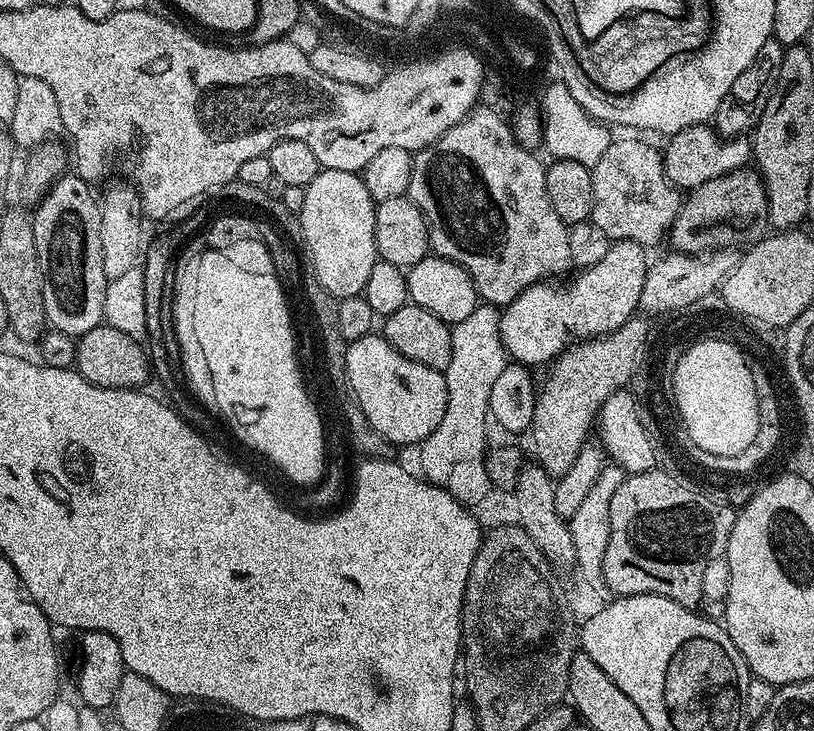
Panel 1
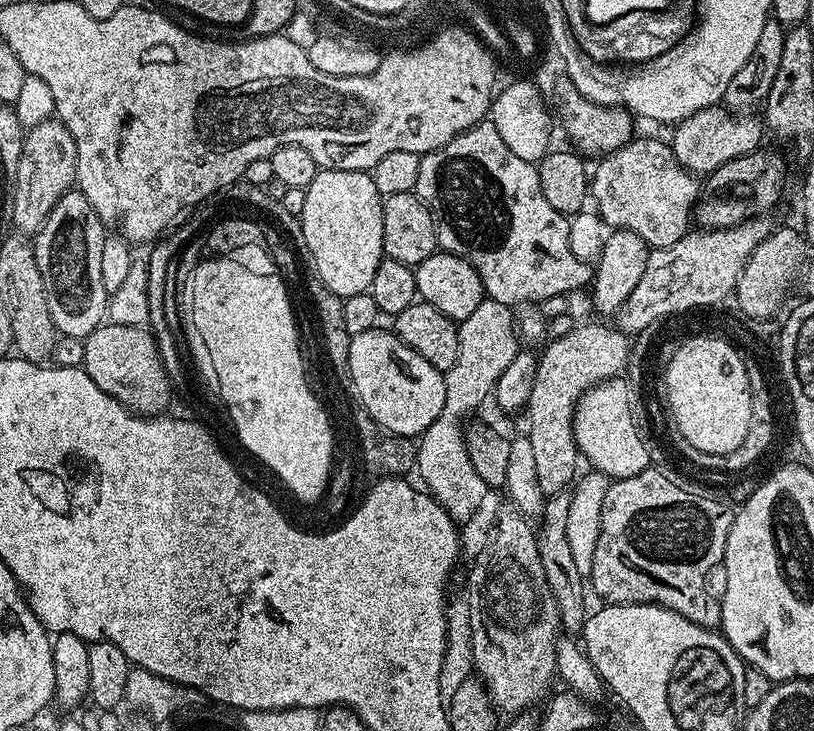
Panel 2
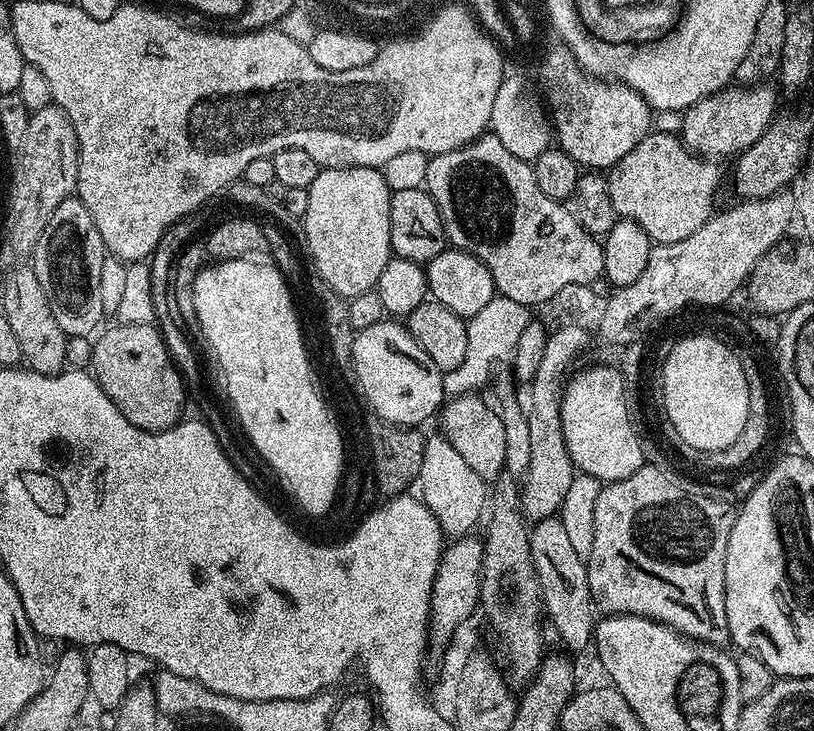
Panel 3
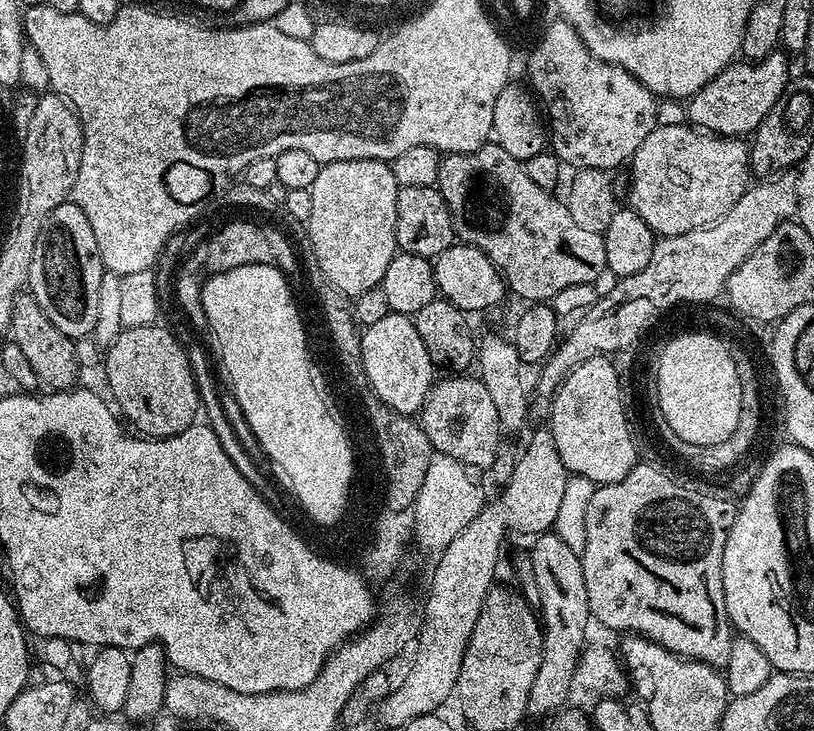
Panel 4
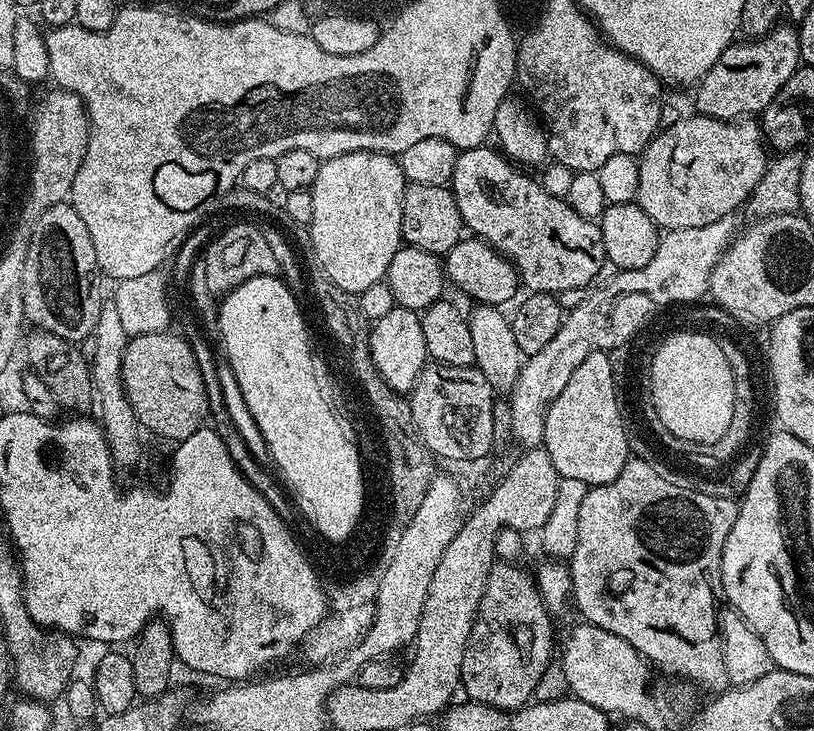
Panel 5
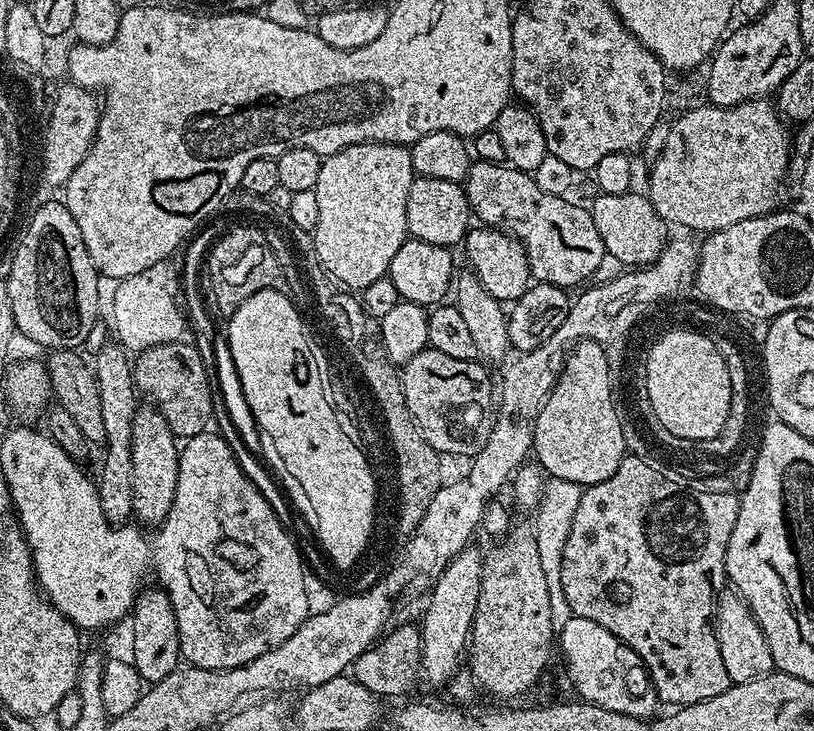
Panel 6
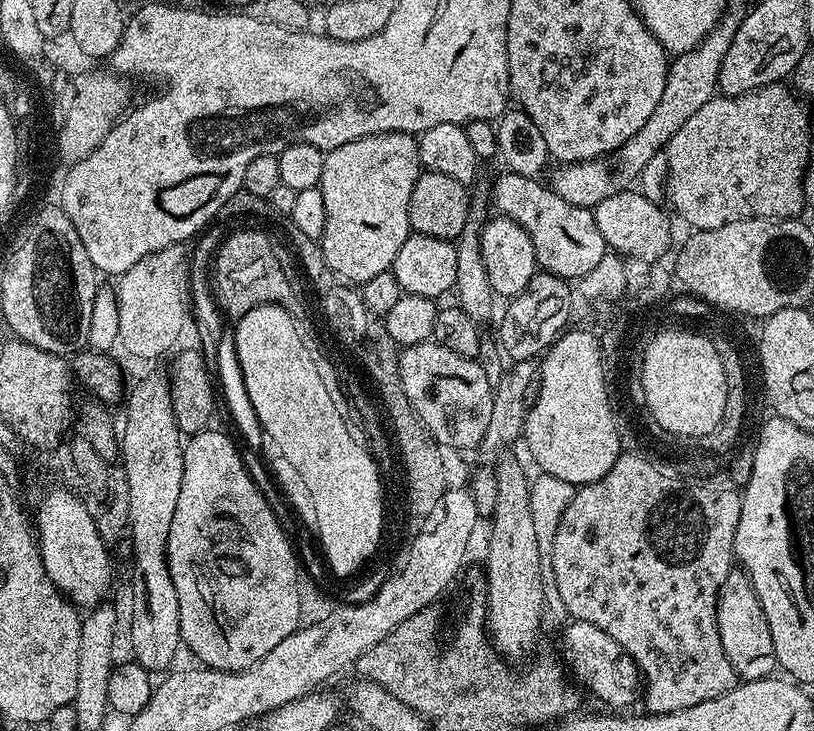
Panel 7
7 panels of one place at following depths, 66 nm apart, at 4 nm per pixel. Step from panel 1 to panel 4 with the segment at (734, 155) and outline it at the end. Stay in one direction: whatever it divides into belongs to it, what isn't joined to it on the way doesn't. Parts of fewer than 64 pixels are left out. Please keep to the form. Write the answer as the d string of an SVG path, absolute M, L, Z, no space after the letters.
M777 50L759 62L733 62L726 65L687 101L687 119L695 127L714 132L717 136L744 138L755 133L788 85L790 71L787 59L789 57L783 51Z

